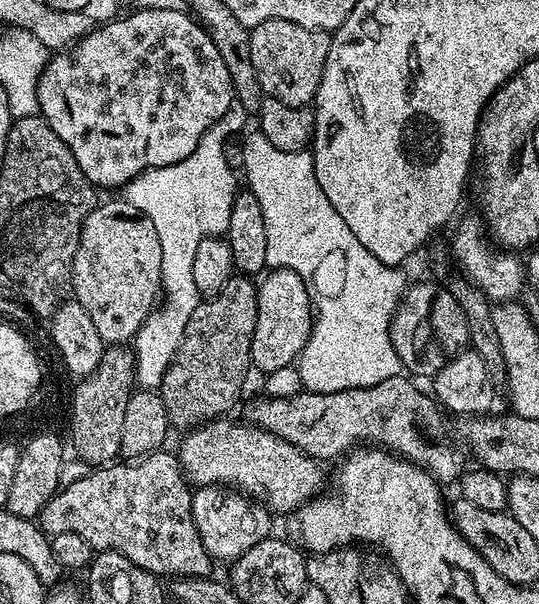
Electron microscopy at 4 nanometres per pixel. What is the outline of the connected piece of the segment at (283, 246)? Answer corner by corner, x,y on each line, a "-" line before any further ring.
258,129
252,130
244,143
239,149
239,153
243,157
241,166
242,172
245,171
247,179
247,189
257,199
262,209
262,215
265,218
265,237
268,240
266,248
266,263
268,268
289,269
302,278
307,285
307,289
312,295
313,302
313,324
311,333
307,336
307,342
303,350
299,352
299,360
297,366
300,373
300,383
302,388
309,393
336,393
337,391
345,391
346,389
356,389
357,387
369,387
381,383
390,377
400,376
401,366
399,364
399,356
391,342
391,320
398,309
400,301
403,300
405,292
405,284
403,285
403,269
394,265
386,265
381,263
381,259
377,259
364,245
353,235
347,224
341,219
341,215
337,215
335,208
329,203
329,199
325,197
325,193
321,191
320,185
316,181
315,161
312,159
308,150
301,152
281,151
280,148
273,146
265,139
265,135

